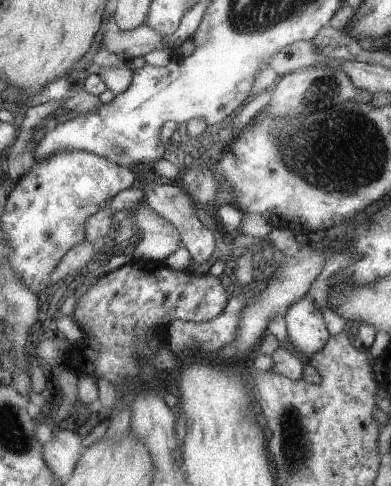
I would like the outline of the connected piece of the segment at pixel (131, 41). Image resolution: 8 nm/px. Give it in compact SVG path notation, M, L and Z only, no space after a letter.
M112 23L104 35L102 45L128 62L135 57L145 56L151 50L168 49L163 38L161 33L147 25L132 31L120 31L118 26Z

